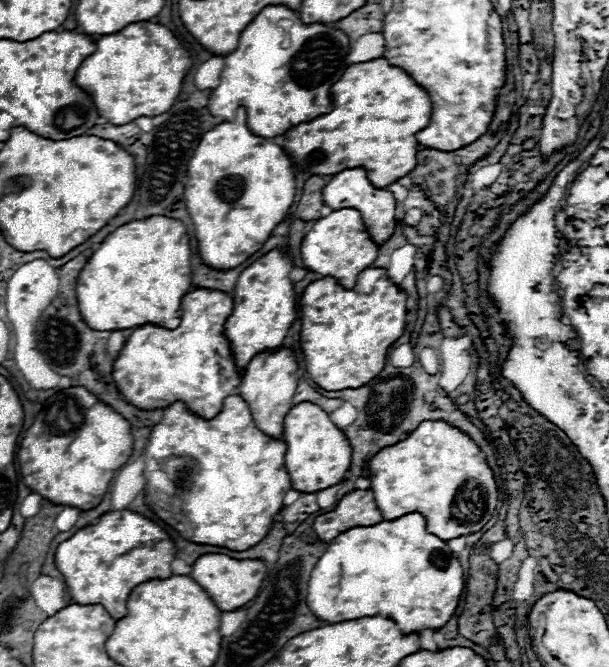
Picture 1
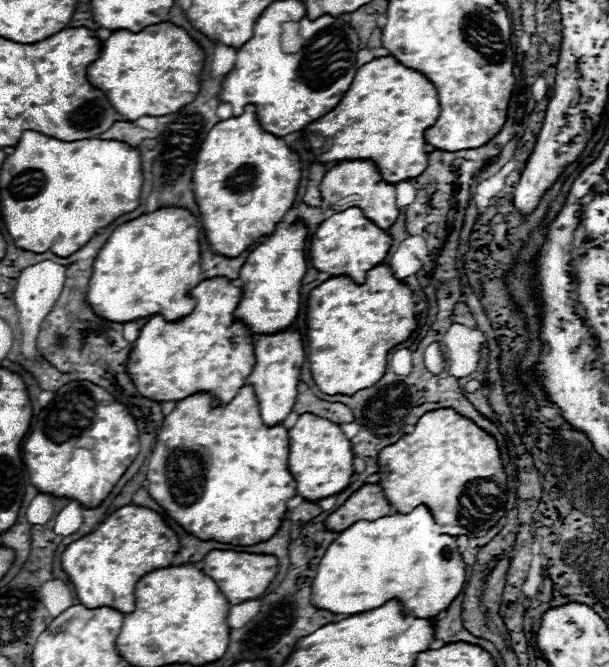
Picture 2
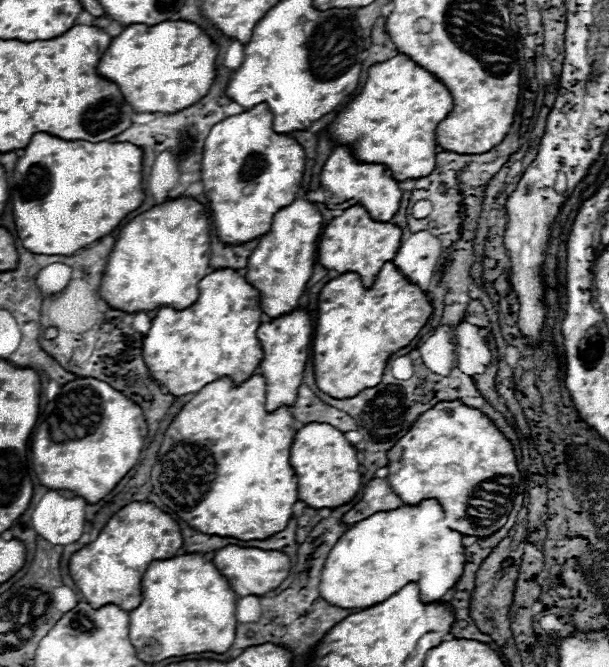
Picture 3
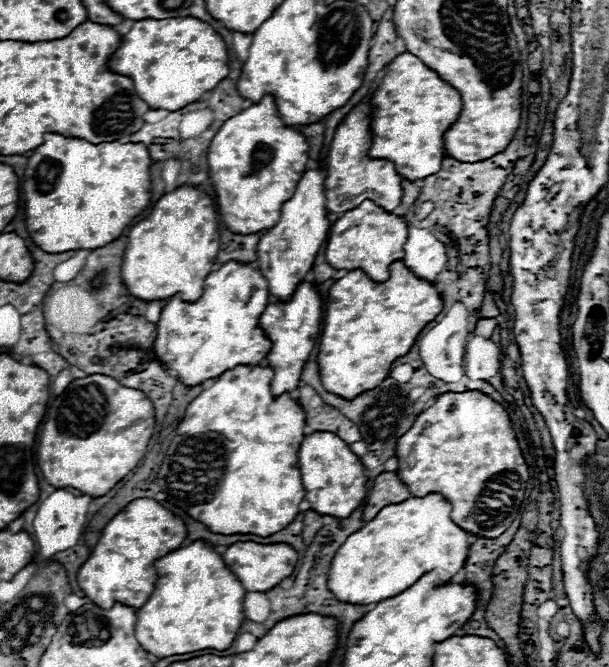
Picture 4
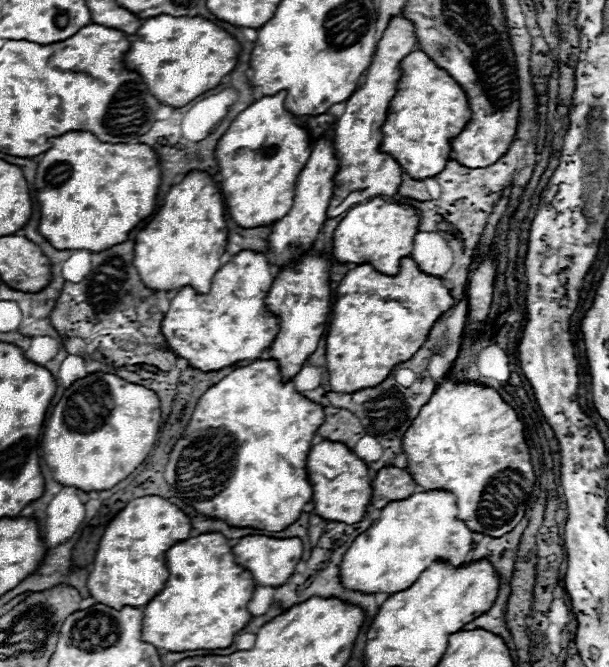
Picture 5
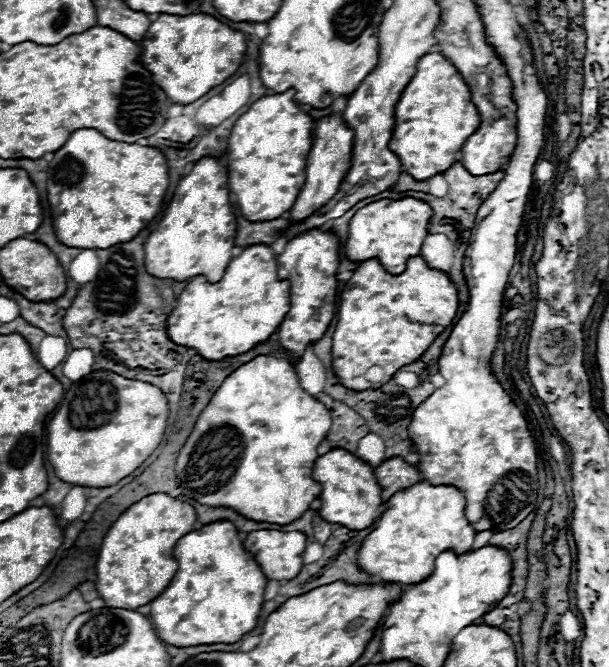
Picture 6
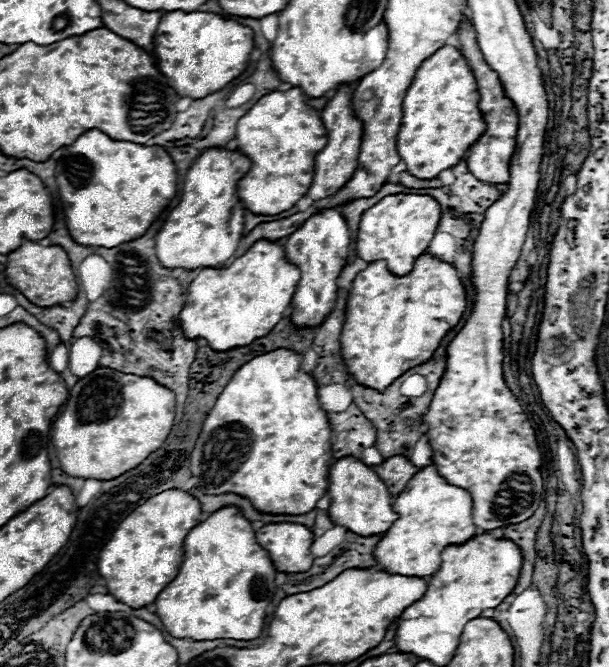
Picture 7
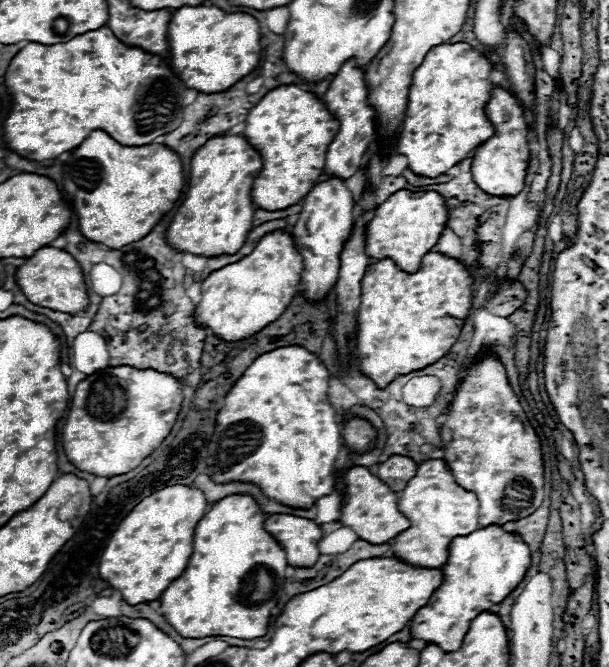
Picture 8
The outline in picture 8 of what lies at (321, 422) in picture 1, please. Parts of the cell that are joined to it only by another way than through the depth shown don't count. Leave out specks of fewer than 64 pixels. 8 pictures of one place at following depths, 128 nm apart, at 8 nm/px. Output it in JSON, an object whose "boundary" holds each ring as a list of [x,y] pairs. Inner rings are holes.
{"boundary":[[[354,466],[344,476],[346,482],[346,504],[342,506],[340,522],[344,526],[350,526],[358,538],[370,542],[370,544],[384,544],[392,538],[396,538],[400,532],[410,528],[410,520],[398,510],[398,496],[374,474],[370,474],[362,466]]]}

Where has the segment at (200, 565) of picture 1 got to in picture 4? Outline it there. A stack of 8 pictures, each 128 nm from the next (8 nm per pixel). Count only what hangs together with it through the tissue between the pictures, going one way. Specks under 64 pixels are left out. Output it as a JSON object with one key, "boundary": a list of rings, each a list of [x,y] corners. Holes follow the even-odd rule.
{"boundary":[[[236,542],[228,546],[228,550],[222,554],[224,562],[230,566],[230,570],[240,578],[242,586],[248,592],[266,592],[274,586],[278,586],[286,576],[290,576],[296,568],[296,562],[290,560],[290,550],[296,552],[290,544],[258,544],[258,542]]]}

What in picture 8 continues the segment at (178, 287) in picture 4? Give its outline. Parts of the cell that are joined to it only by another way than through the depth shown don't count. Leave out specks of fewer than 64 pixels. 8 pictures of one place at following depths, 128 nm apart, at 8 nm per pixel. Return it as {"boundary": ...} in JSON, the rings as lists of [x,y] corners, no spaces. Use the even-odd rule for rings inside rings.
{"boundary":[[[226,132],[224,136],[212,136],[192,156],[188,190],[168,228],[168,242],[180,252],[204,254],[208,258],[238,252],[252,230],[256,206],[250,190],[260,170],[262,156],[242,134]]]}

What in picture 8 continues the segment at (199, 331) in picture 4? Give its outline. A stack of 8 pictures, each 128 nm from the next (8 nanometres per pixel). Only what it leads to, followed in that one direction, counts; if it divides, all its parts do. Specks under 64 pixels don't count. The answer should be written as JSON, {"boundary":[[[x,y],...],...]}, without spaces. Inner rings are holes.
{"boundary":[[[274,230],[262,236],[250,256],[232,262],[202,280],[202,300],[196,306],[198,324],[210,328],[222,340],[242,340],[276,320],[292,302],[302,278],[302,256],[294,236]]]}

